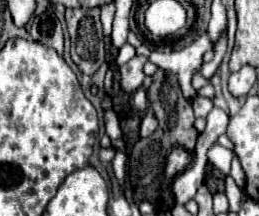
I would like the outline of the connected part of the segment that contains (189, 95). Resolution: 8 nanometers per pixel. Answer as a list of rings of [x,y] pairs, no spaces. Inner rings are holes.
[[[201,34],[191,46],[174,49],[172,45],[162,44],[152,49],[149,60],[163,68],[165,72],[171,72],[177,76],[181,92],[187,100],[195,100],[197,92],[191,86],[191,80],[195,74],[199,74],[203,66],[203,54],[213,48],[213,42],[209,34]]]

